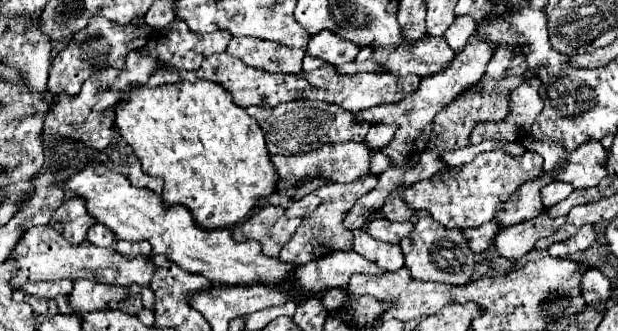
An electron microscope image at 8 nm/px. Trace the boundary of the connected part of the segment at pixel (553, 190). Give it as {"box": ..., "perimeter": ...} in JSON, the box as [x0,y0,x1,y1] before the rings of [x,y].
{"box":[542,180,574,207],"perimeter":[[[554,180],[542,189],[542,203],[544,207],[552,207],[566,199],[574,191],[574,185]]]}

